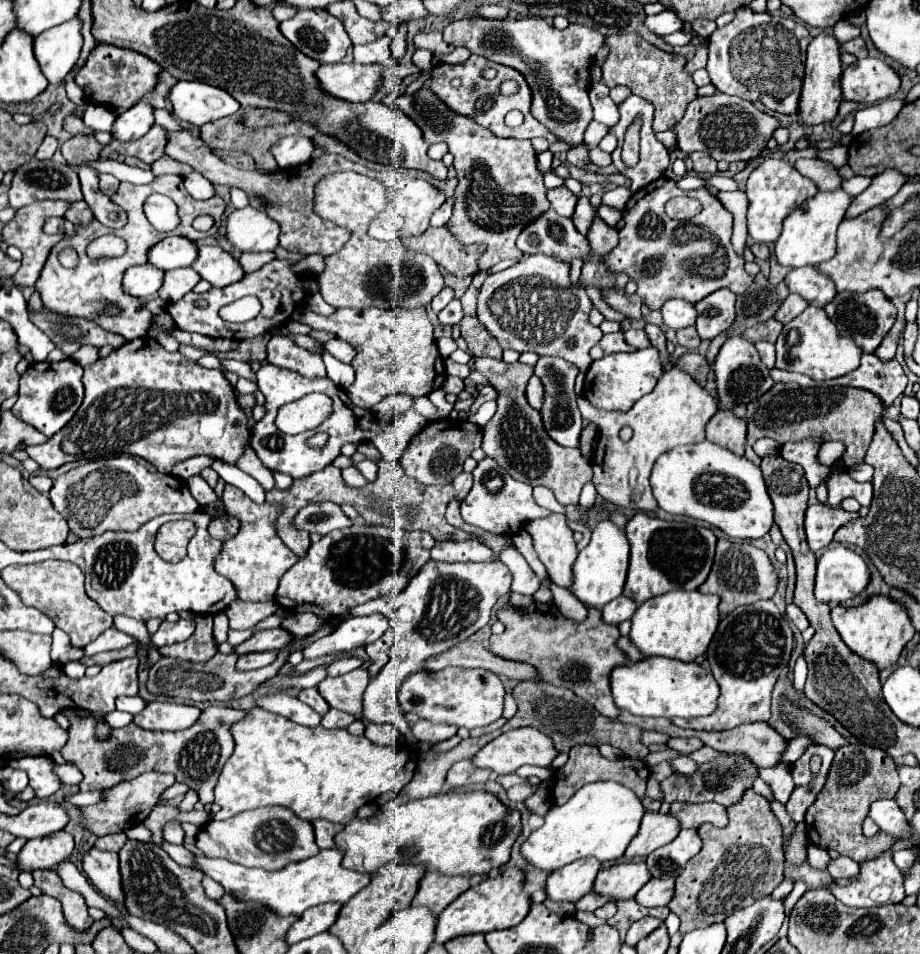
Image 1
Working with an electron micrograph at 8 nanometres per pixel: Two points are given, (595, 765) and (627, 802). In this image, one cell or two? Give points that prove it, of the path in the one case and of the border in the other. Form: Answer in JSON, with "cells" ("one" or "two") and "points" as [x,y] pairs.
{"cells":"two","points":[[553,804],[565,804],[585,784],[615,781],[634,790],[635,794],[641,799],[646,811]]}

